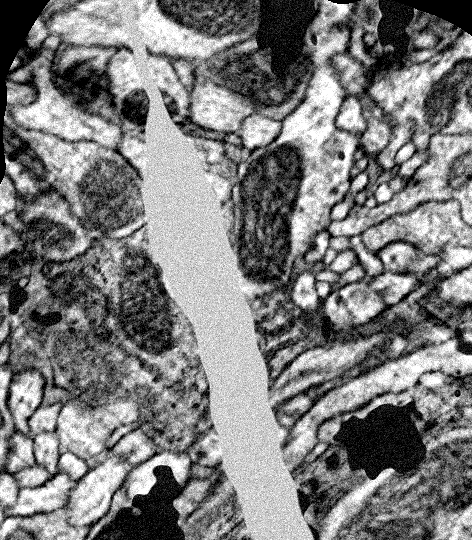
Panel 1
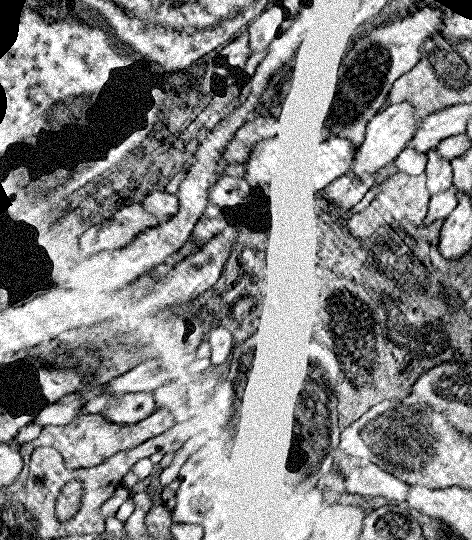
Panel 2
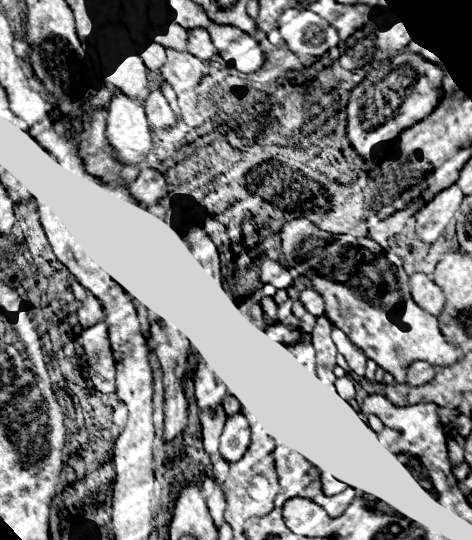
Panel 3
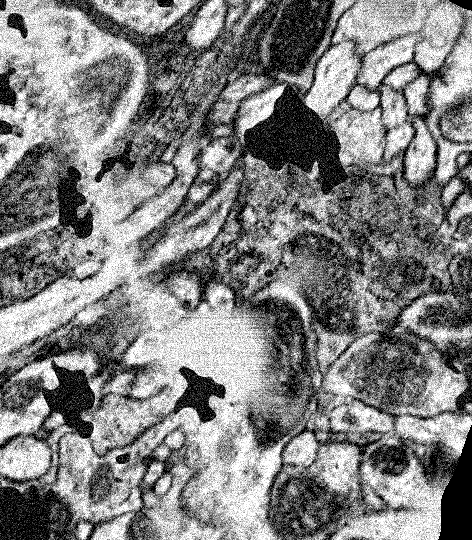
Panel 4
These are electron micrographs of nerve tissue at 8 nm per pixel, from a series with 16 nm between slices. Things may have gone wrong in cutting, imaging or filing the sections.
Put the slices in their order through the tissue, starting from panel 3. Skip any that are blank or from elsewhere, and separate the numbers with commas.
3, 2, 1, 4

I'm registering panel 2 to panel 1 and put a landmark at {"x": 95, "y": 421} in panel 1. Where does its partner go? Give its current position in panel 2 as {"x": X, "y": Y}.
{"x": 389, "y": 212}

